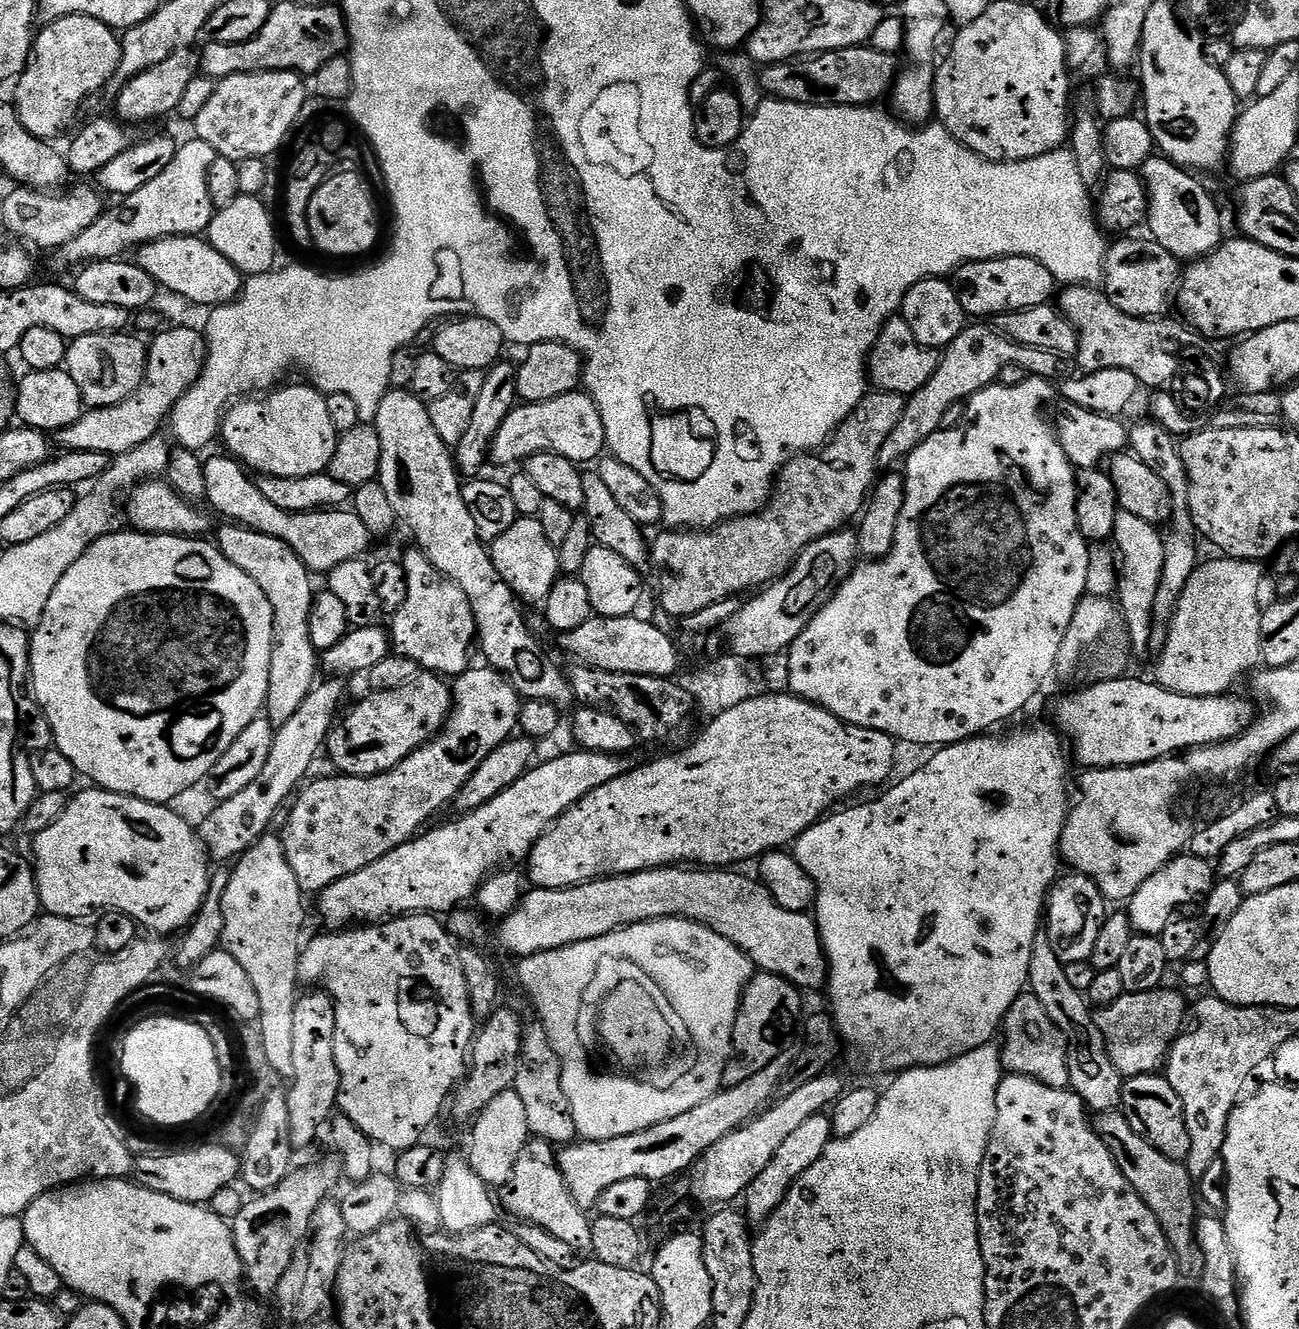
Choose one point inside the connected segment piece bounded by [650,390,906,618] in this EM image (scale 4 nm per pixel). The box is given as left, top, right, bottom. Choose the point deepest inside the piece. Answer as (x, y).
(821, 492)

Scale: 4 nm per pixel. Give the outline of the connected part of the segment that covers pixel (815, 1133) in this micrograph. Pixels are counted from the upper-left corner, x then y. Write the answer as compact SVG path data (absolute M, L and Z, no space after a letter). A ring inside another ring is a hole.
M824 1114L802 1122L802 1126L798 1126L798 1130L794 1130L794 1134L790 1134L790 1138L786 1138L785 1144L778 1149L778 1154L774 1154L774 1158L770 1158L770 1166L766 1166L766 1170L762 1170L762 1174L758 1174L758 1178L754 1178L754 1182L750 1182L748 1191L742 1197L746 1215L753 1225L763 1225L764 1221L772 1215L772 1211L783 1202L793 1180L799 1178L806 1170L810 1170L810 1166L814 1166L814 1162L818 1162L818 1158L822 1158L826 1146L832 1143L833 1139L832 1121Z

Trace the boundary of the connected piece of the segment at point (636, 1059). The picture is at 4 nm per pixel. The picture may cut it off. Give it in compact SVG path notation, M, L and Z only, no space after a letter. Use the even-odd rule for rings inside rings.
M679 916L670 918L669 920L651 920L650 922L642 922L641 924L632 924L629 928L620 928L617 932L606 934L602 938L590 938L586 942L574 942L570 946L562 946L558 950L546 950L539 952L533 956L525 956L519 961L520 964L520 984L524 988L528 988L528 992L532 995L532 1004L536 1007L539 1019L542 1021L546 1034L550 1038L550 1042L554 1046L554 1050L560 1059L560 1069L562 1070L562 1090L566 1090L566 1098L570 1098L570 1110L574 1114L574 1126L576 1127L577 1137L584 1140L609 1140L610 1138L622 1137L625 1134L634 1134L638 1130L646 1130L650 1126L654 1126L658 1122L666 1122L670 1118L678 1118L678 1114L686 1114L687 1110L694 1110L694 1106L698 1106L703 1100L720 1090L723 1085L725 1067L731 1060L735 1047L735 1030L736 1020L739 1016L740 1000L744 994L749 981L755 973L755 965L744 952L738 950L732 942L726 938L722 938L720 934L712 930L710 927L702 926L696 920L685 920ZM656 1068L664 1068L660 1072L660 1077L656 1077Z

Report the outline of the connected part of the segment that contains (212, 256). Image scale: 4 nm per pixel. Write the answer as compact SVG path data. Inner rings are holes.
M200 236L151 240L140 245L134 260L142 270L146 270L146 274L155 278L161 289L169 288L174 295L192 304L201 304L205 310L221 308L236 299L244 289L245 277L236 269L234 262L230 262L230 258L222 258L222 254L218 254L218 250L214 250L214 246Z

